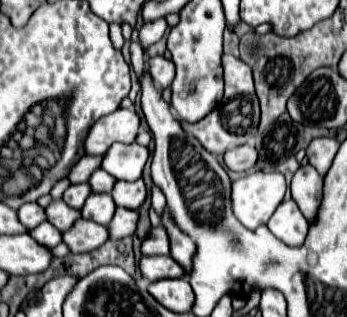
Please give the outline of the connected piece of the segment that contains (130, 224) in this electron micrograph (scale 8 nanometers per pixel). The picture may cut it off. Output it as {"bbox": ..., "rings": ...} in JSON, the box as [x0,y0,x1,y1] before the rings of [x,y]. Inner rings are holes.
{"bbox":[108,208,138,238],"rings":[[[118,208],[114,212],[114,218],[108,224],[108,234],[110,238],[126,238],[132,236],[136,230],[136,222],[138,222],[138,212],[136,210],[126,210],[126,208]]]}

